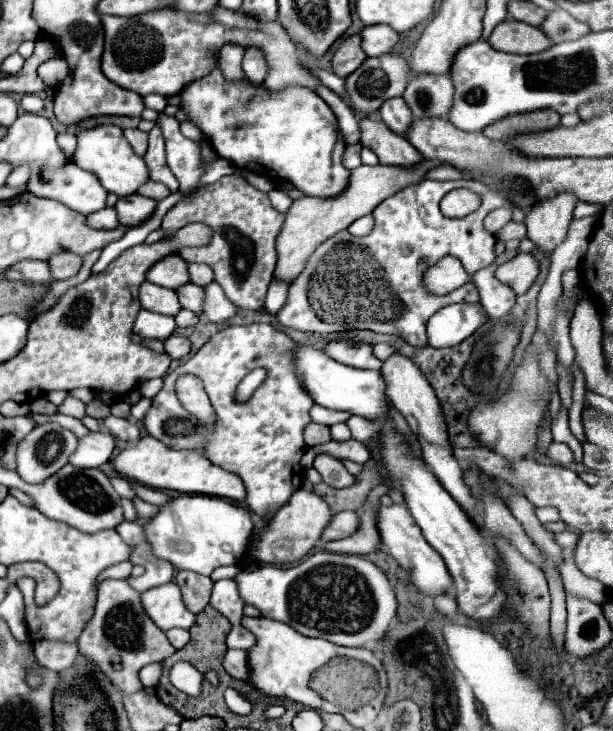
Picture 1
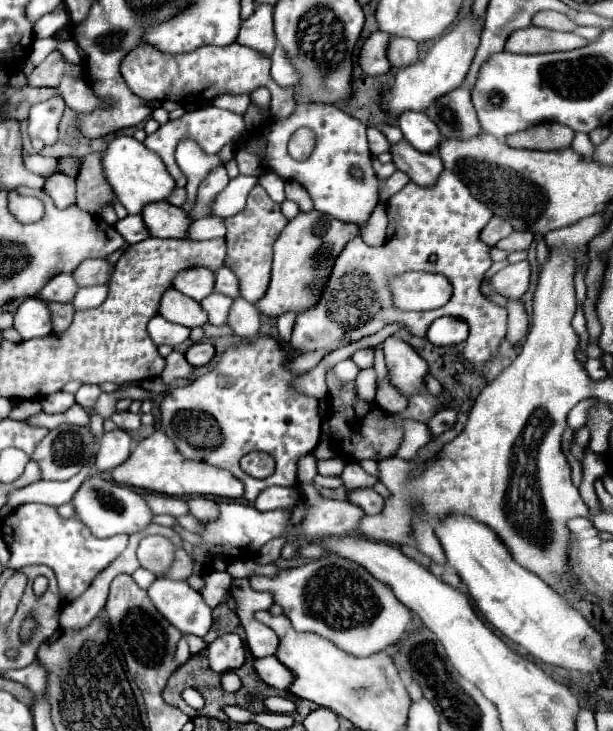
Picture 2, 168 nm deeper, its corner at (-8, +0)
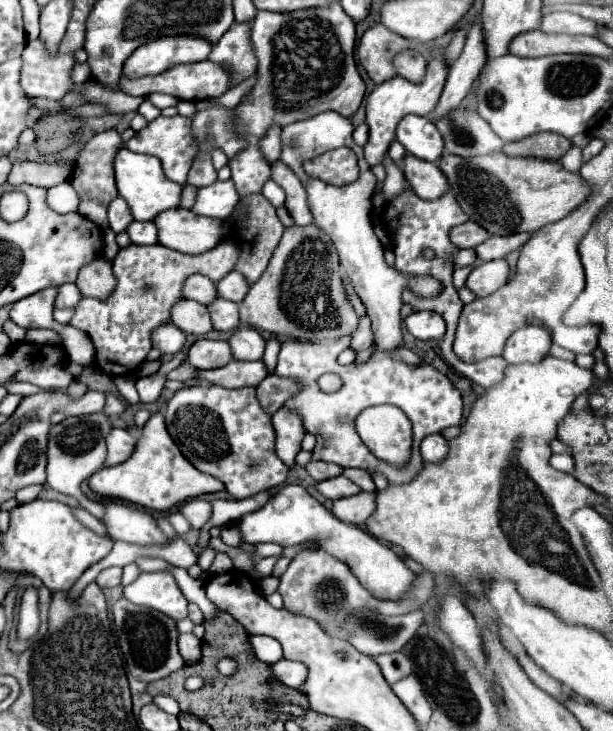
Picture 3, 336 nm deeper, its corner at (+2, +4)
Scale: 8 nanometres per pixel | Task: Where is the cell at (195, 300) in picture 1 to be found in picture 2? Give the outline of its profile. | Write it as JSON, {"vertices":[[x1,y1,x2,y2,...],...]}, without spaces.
{"vertices":[[212,292,208,298,204,298,200,302,204,306,204,310,210,316,210,324,212,326,224,326,228,320,228,312,232,306,232,298,220,294,220,292]]}

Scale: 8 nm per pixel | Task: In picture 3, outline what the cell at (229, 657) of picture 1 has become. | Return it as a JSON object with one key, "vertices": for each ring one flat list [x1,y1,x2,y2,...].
{"vertices":[[278,660,278,662,270,664,270,670,282,684,286,684,290,688,300,688,302,680,306,680,306,666,300,662]]}

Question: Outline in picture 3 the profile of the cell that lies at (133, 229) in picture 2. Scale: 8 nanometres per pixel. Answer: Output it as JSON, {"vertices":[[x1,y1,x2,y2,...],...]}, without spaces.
{"vertices":[[130,222,130,226,126,228,130,240,134,244,156,244,158,236,156,236,156,226,152,222]]}

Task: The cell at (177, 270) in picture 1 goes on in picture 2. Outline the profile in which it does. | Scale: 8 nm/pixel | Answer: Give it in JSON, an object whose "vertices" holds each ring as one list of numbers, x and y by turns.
{"vertices":[[188,268,176,276,174,288,186,294,188,298,194,298,200,302,208,294,212,294,214,282,216,282,214,274,208,268]]}

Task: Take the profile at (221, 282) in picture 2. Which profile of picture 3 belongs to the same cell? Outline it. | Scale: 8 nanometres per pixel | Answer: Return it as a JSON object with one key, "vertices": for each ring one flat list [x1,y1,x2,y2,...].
{"vertices":[[232,270,228,276,224,276,224,280,220,280,216,284,216,290,218,290,218,296,222,298,228,298,228,300,234,300,234,302,242,302,242,298,246,296,250,286,246,286,246,280,240,276,240,272]]}

